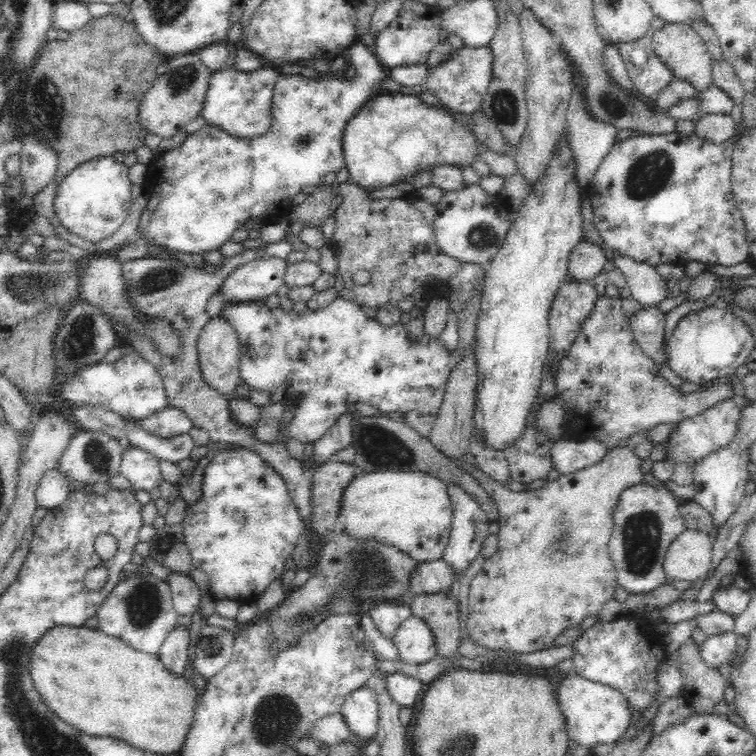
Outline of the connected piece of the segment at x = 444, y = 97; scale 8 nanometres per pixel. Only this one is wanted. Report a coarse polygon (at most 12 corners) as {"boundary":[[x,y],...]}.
{"boundary":[[464,45],[424,88],[451,110],[477,112],[492,80],[489,45]]}

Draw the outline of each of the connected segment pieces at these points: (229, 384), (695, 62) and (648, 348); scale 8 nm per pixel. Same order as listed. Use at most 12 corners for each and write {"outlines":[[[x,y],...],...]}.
{"outlines":[[[222,315],[197,341],[202,379],[227,396],[241,384],[240,341]],[[658,23],[656,55],[696,94],[713,81],[711,54],[688,24]],[[644,307],[630,317],[638,347],[660,369],[667,363],[665,314]]]}

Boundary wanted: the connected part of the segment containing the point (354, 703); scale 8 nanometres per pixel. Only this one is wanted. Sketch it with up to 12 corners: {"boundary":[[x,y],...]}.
{"boundary":[[372,686],[345,696],[339,711],[351,733],[377,734],[379,710]]}

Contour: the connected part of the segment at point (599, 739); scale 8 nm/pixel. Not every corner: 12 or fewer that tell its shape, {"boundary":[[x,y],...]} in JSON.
{"boundary":[[571,670],[556,684],[570,743],[616,743],[632,711],[622,692]]}

